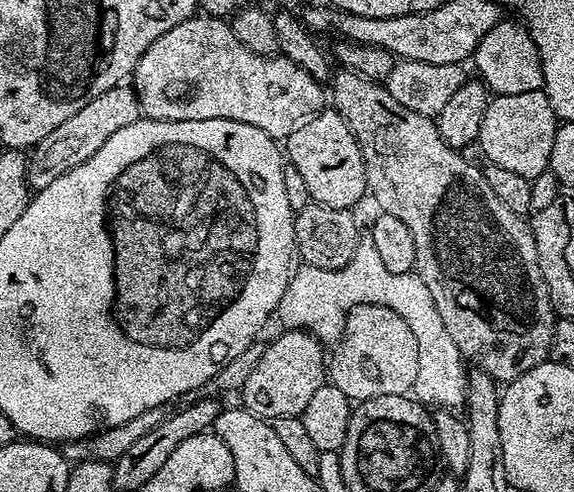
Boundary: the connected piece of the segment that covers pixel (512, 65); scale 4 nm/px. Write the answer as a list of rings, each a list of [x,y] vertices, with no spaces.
[[[509,19],[499,21],[477,44],[472,63],[493,96],[520,95],[542,89],[543,63],[540,62],[539,52],[530,33],[521,22],[514,23]]]

